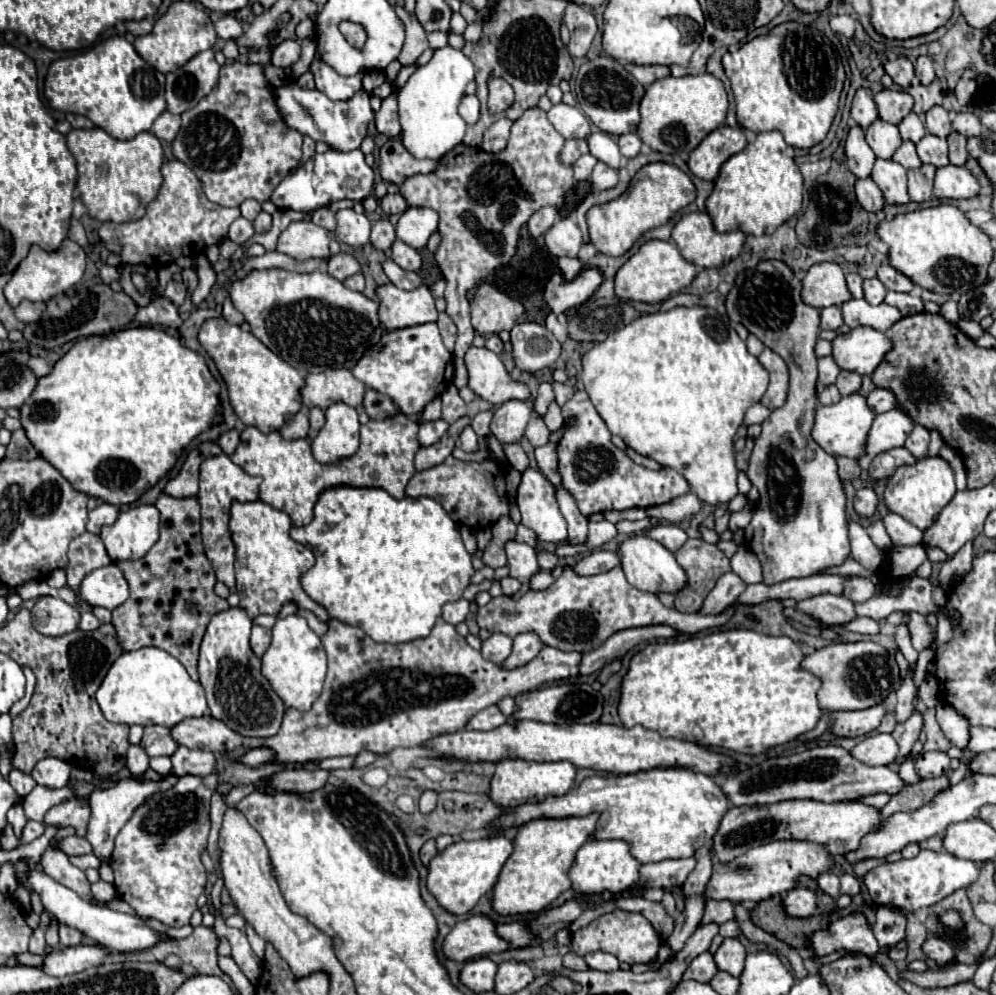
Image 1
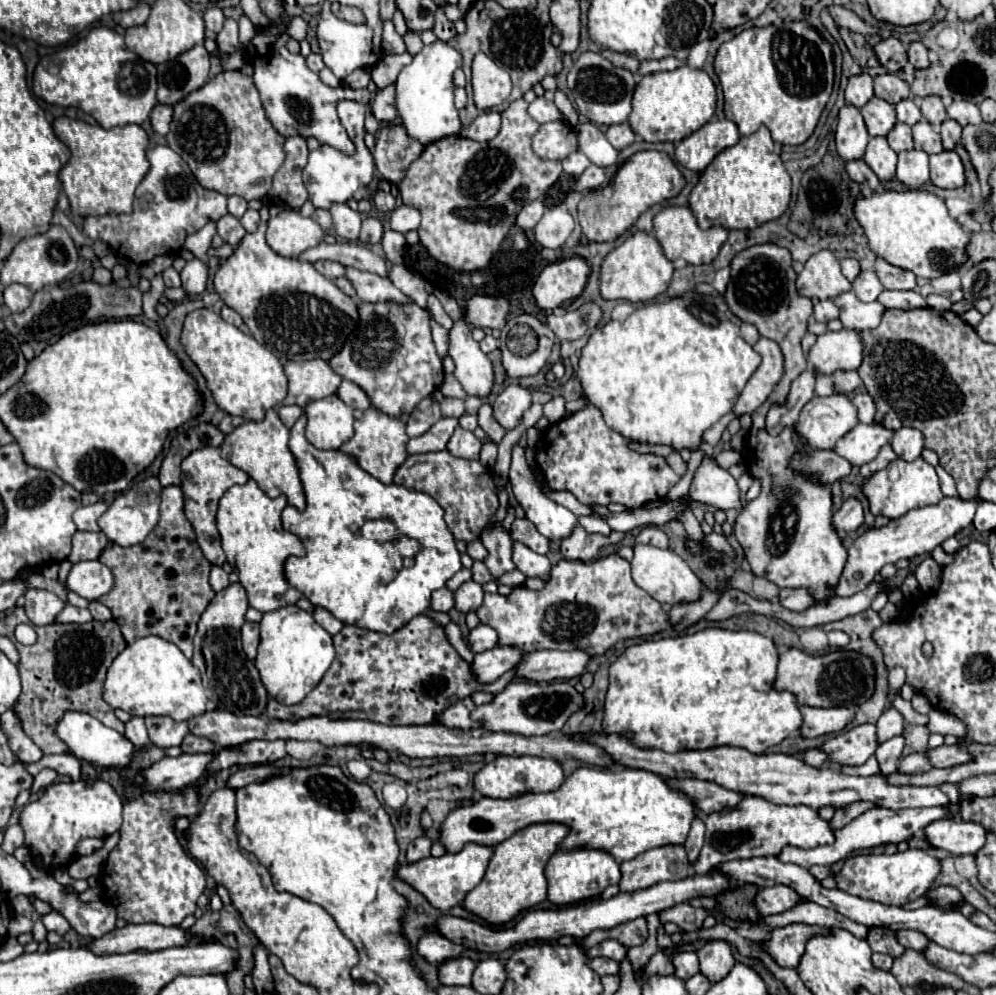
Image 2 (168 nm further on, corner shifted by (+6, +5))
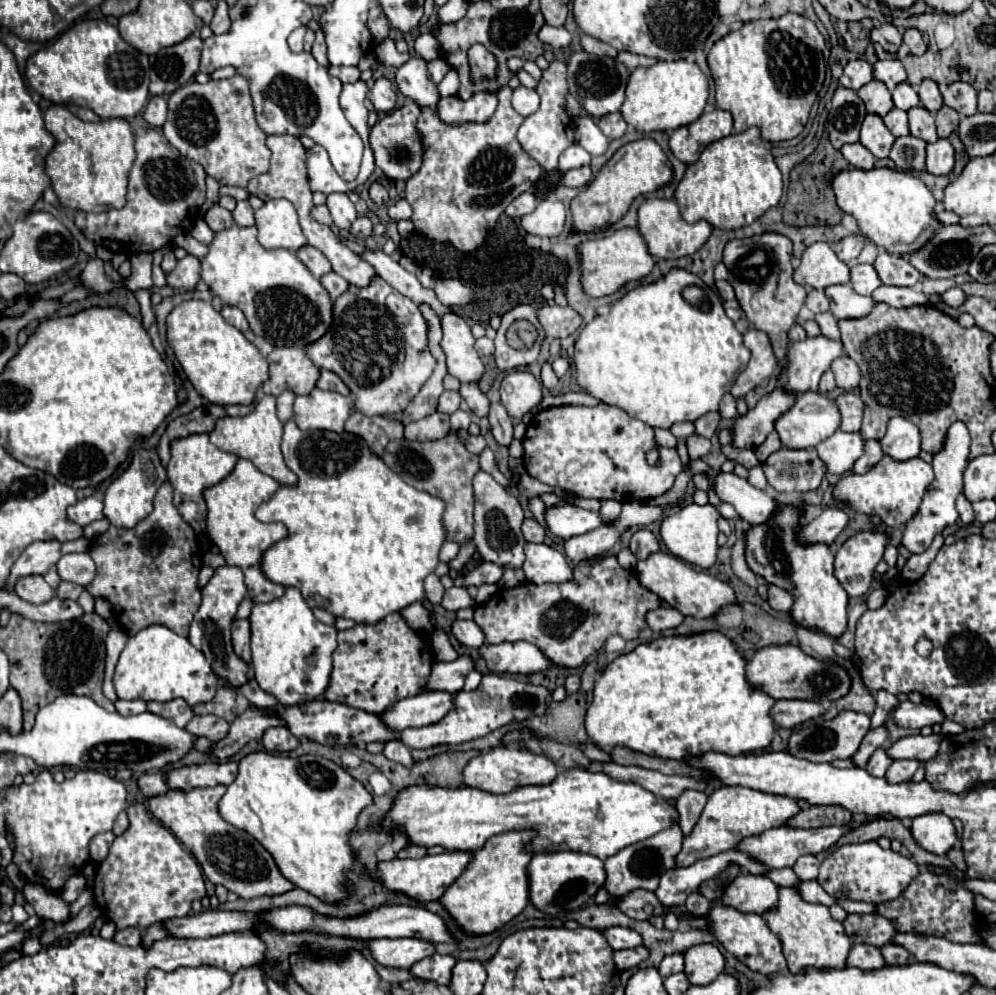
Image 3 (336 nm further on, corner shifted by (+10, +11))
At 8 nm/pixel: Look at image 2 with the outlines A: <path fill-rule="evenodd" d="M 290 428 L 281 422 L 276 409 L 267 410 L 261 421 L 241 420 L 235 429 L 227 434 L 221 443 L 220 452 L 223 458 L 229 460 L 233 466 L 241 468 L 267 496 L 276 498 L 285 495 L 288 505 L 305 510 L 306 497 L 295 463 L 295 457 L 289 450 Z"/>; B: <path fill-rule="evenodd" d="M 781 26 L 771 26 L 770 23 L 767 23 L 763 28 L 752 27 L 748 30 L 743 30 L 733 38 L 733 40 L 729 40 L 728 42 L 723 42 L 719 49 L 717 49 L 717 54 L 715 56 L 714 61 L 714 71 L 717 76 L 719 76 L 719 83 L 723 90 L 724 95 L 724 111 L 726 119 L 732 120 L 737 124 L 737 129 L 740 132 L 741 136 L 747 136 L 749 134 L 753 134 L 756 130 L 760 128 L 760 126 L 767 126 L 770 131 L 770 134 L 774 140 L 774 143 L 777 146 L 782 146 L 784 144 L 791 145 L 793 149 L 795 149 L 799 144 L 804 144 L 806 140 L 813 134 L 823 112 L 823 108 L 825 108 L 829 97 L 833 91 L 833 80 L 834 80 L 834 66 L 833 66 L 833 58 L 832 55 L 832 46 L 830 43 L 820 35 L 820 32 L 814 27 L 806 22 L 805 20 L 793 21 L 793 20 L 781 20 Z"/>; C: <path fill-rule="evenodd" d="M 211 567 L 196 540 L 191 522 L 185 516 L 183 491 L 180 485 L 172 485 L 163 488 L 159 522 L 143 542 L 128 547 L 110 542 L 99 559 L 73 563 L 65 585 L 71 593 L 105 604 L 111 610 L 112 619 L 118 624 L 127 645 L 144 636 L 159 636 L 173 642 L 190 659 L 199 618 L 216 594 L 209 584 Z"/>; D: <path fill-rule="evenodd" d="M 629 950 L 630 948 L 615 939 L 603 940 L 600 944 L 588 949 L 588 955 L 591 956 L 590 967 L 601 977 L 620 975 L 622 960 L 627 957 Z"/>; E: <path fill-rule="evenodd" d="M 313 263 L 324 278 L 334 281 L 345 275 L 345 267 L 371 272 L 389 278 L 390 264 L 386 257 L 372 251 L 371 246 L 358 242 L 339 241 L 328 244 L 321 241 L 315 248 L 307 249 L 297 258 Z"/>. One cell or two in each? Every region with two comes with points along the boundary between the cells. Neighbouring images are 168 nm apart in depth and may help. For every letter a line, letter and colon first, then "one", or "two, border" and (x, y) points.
A: one
B: one
C: two, border (98, 561), (108, 568), (113, 578), (110, 588), (98, 600)
D: two, border (591, 956), (611, 957), (621, 963)
E: two, border (313, 263), (318, 259), (331, 259), (338, 261), (344, 267)

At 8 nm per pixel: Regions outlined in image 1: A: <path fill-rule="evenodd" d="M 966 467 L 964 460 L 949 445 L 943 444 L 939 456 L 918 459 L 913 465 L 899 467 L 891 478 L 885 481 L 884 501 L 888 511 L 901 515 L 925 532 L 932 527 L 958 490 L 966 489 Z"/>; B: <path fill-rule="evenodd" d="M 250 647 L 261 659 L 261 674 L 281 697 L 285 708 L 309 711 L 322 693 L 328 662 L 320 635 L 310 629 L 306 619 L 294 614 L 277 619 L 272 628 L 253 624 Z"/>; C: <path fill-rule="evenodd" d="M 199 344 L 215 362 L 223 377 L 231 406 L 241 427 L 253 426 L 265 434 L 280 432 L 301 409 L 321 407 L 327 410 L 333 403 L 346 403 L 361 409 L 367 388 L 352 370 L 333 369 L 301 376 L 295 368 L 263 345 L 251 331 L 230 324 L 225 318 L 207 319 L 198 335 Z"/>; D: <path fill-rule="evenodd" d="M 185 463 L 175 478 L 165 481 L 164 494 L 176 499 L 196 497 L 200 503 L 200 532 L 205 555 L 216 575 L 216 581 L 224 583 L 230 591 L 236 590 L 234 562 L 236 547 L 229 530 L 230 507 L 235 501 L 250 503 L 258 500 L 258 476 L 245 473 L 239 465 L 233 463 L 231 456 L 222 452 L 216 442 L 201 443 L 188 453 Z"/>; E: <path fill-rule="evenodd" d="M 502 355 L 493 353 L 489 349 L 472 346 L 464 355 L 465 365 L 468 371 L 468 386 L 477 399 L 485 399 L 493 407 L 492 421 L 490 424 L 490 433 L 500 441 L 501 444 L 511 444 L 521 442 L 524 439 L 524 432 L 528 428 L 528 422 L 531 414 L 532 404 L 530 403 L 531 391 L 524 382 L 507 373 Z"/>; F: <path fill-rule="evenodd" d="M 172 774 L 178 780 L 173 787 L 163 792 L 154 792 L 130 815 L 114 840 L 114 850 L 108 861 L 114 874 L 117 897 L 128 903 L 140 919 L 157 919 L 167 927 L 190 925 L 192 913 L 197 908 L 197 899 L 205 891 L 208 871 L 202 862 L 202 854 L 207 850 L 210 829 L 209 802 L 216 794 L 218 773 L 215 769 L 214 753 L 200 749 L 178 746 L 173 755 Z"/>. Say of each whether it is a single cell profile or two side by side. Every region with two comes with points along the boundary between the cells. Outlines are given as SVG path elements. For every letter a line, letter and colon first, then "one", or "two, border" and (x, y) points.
A: two, border (939, 456), (954, 471), (957, 490)
B: two, border (272, 628), (271, 640), (260, 658)
C: two, border (304, 377), (304, 385), (300, 393), (302, 403), (305, 406)
D: two, border (221, 451), (219, 454), (209, 456), (199, 466), (196, 496)
E: two, border (529, 402), (513, 398), (493, 407)
F: two, border (214, 772), (203, 777), (193, 774), (177, 777)

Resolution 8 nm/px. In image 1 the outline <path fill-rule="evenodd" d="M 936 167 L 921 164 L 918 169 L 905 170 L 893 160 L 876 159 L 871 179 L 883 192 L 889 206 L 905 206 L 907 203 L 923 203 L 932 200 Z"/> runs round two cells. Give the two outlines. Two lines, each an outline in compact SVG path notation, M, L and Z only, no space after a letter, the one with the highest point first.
M876 159L871 179L883 192L889 206L905 206L911 201L908 192L908 170L893 160Z
M921 164L918 169L908 170L908 192L911 202L923 203L932 200L936 167Z

